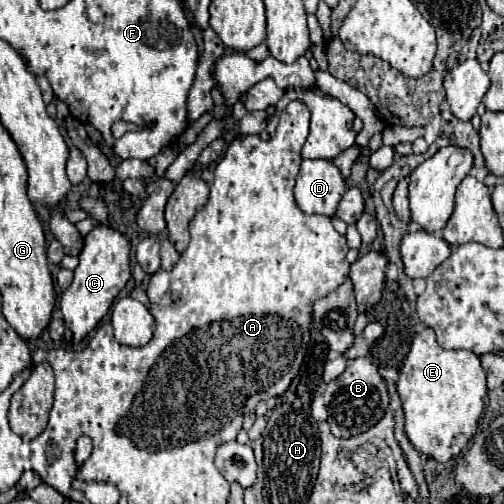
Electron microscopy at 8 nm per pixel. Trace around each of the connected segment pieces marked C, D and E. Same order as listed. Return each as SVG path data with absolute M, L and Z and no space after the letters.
M98 225L84 239L84 249L80 251L80 265L74 269L72 285L60 297L60 311L64 325L72 331L72 343L80 343L100 319L108 313L116 295L124 289L130 273L130 245L120 231L114 231L106 225Z
M304 159L302 165L300 165L300 173L296 177L296 187L294 187L294 197L296 197L296 203L298 207L306 213L306 215L314 215L314 213L320 213L320 215L328 215L328 217L334 217L336 213L336 207L342 199L346 191L346 183L340 175L340 171L332 165L332 161L326 161L326 159Z
M424 329L412 339L396 389L402 399L404 431L410 443L420 455L432 457L438 463L448 463L466 447L486 409L486 375L478 355L462 349L442 349L432 329Z

